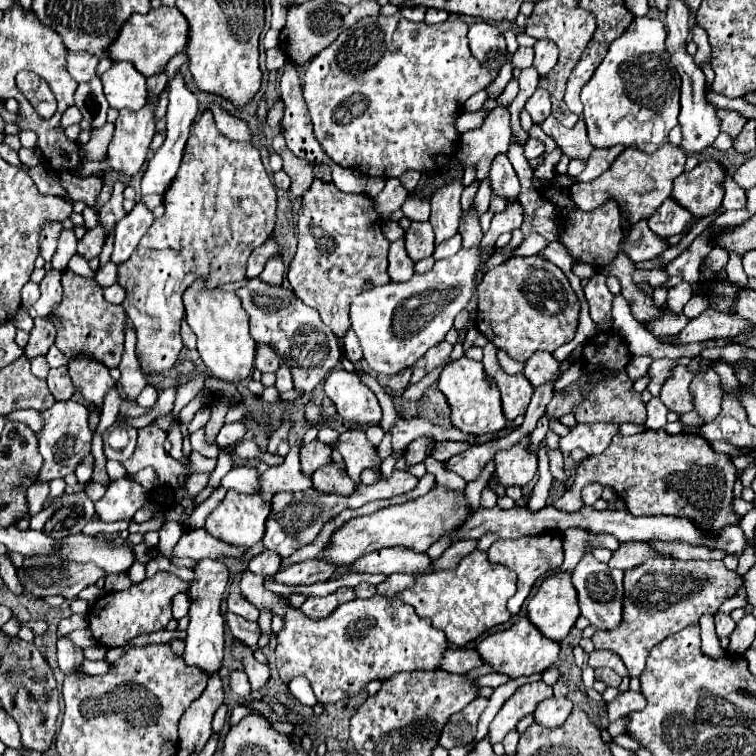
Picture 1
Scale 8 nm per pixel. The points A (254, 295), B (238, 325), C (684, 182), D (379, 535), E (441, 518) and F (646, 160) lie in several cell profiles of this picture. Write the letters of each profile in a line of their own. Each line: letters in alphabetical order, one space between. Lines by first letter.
A
B
C
D E
F

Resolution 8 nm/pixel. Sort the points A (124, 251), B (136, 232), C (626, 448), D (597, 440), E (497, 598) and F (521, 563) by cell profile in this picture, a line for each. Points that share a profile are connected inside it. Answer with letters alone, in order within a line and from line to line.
A B
C
D
E
F

